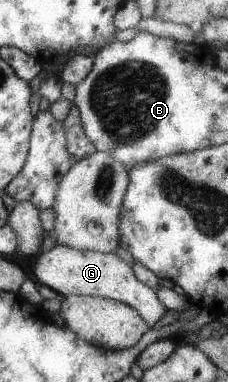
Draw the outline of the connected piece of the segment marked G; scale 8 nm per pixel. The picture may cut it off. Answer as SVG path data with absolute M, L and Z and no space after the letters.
M56 243L48 252L41 253L34 264L36 280L65 298L70 295L90 295L123 302L133 309L152 328L168 311L156 296L156 291L134 275L132 267L116 253L81 251Z

